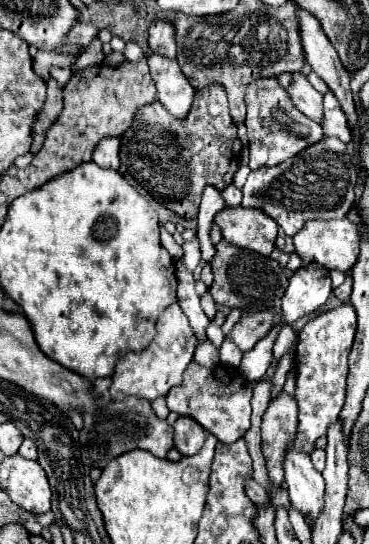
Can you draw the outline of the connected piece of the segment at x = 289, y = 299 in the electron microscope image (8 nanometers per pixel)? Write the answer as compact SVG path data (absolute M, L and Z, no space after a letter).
M309 263L299 267L297 273L289 279L289 287L283 297L283 323L295 323L299 317L305 317L325 305L331 295L331 277L325 267L319 263Z

